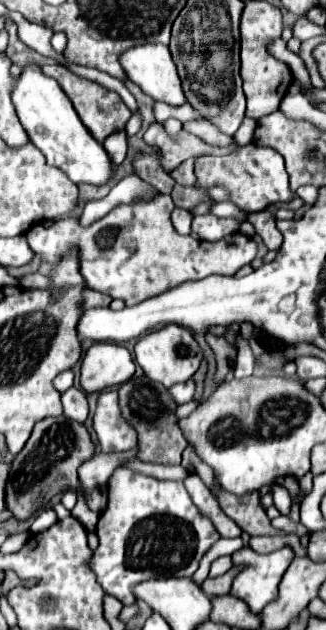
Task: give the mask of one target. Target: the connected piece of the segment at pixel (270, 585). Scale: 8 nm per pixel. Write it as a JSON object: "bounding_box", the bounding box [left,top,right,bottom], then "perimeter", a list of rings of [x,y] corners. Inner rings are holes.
{"bounding_box":[231,546,293,614],"perimeter":[[[249,546],[241,548],[233,554],[233,562],[247,562],[249,566],[233,580],[231,594],[247,602],[253,614],[261,614],[261,610],[275,600],[277,586],[293,560],[291,548],[281,548],[271,554],[257,554]]]}

